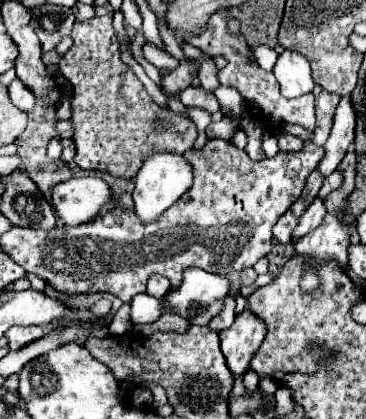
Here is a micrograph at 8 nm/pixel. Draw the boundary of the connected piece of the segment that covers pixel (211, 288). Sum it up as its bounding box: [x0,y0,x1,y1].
[167,269,233,325]

